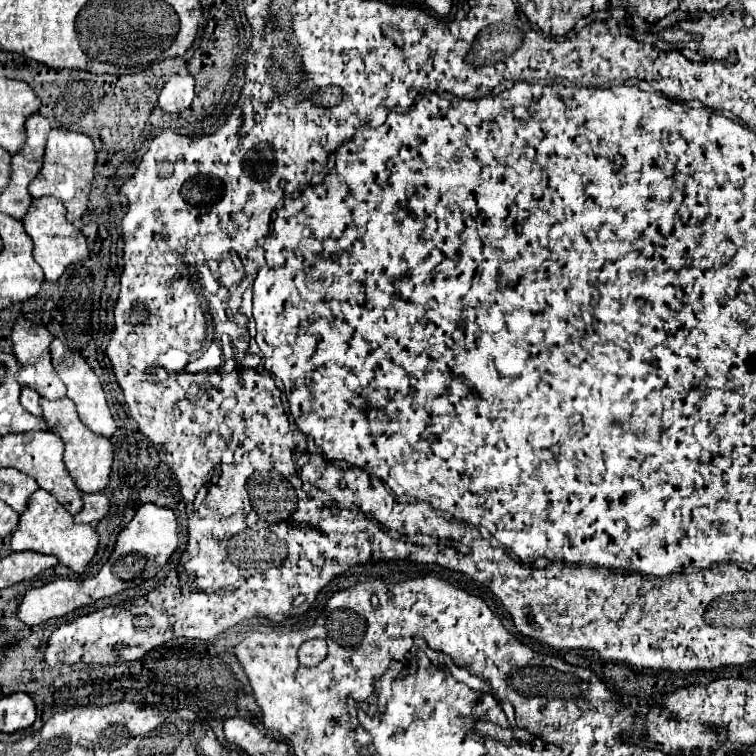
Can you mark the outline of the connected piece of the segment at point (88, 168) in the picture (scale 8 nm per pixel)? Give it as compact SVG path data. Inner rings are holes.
M52 129L48 135L48 145L44 153L44 165L36 179L30 183L30 195L40 199L44 195L52 195L64 203L68 211L68 221L78 221L88 211L88 193L90 183L94 179L94 165L96 165L96 147L92 139L84 133Z

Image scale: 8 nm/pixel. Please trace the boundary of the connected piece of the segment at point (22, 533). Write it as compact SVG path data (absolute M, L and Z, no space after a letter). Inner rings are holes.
M38 489L32 495L26 513L20 515L20 523L16 527L16 533L12 533L10 543L12 543L12 551L34 551L44 555L54 555L74 573L84 573L86 565L92 561L92 557L98 551L100 537L92 525L74 523L74 517L56 501L54 495L50 495L44 489Z

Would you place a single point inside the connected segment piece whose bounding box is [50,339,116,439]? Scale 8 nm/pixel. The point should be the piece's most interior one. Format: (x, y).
(84, 389)

